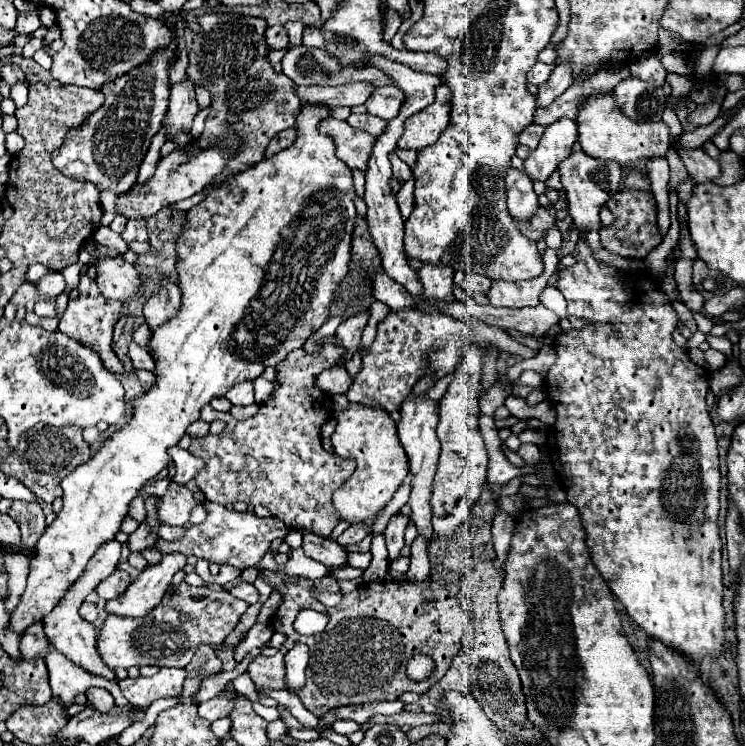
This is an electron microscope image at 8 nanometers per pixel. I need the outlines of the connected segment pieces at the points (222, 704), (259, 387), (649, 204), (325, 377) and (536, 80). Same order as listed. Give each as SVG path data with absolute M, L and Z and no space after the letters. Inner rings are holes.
M229 682L229 686L225 688L225 692L221 692L217 698L211 698L211 700L199 704L199 716L205 718L205 720L209 720L209 722L225 718L233 710L233 700L235 700L235 688Z
M255 378L255 380L253 380L253 390L255 390L255 402L261 404L261 402L267 400L269 394L273 392L273 384L267 382L265 378Z
M631 168L627 176L623 178L623 190L613 194L607 202L607 208L615 216L615 222L611 226L601 226L599 228L599 238L601 244L607 252L619 254L623 258L635 258L635 260L645 260L645 256L661 244L663 236L657 226L657 202L651 192L651 180L645 170Z
M333 366L329 370L323 370L317 376L317 386L321 386L321 390L325 390L329 394L345 394L349 390L351 382L353 382L353 378L341 366Z
M537 62L531 70L529 70L529 74L527 74L527 82L531 82L531 84L543 84L543 82L547 82L549 80L549 76L551 76L551 66L547 66L547 64L543 64L543 62Z

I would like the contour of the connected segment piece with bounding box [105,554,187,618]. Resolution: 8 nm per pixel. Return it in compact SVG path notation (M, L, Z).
M165 554L157 566L147 566L139 578L121 594L121 598L109 600L105 604L107 614L141 618L149 614L163 598L171 584L175 572L185 566L187 558L183 554Z

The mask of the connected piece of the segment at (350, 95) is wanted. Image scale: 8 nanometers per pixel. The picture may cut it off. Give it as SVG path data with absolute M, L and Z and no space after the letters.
M351 82L343 86L305 86L297 88L297 96L303 102L311 104L325 104L325 106L357 106L365 104L371 92L375 90L369 82Z

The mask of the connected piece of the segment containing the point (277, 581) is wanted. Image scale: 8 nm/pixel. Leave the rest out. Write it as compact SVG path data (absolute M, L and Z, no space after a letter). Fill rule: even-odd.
M259 568L259 576L263 576L263 580L269 582L273 590L281 594L281 604L273 618L273 630L283 632L287 640L275 656L257 656L249 664L247 672L257 690L283 690L283 656L297 642L305 642L309 646L311 658L307 666L307 682L303 688L297 690L297 696L301 698L303 706L315 716L321 716L331 708L347 704L397 700L403 692L423 694L443 678L453 656L461 650L467 612L461 608L459 600L451 592L447 592L441 584L433 580L423 580L415 584L407 580L379 580L371 584L361 584L357 590L343 594L341 602L335 608L325 608L311 596L311 590L319 588L339 592L337 580L331 574L311 580L303 576L287 576L277 570ZM303 608L313 608L329 616L327 628L321 634L301 636L293 630L293 620ZM415 654L425 654L435 662L435 668L427 680L415 682L405 672L407 662ZM341 666L351 668L341 672Z

